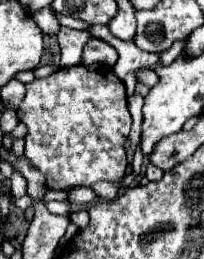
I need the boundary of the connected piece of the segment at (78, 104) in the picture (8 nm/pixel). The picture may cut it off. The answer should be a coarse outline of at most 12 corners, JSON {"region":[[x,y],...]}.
{"region":[[105,64],[25,84],[25,158],[47,190],[115,182],[125,84]]}

